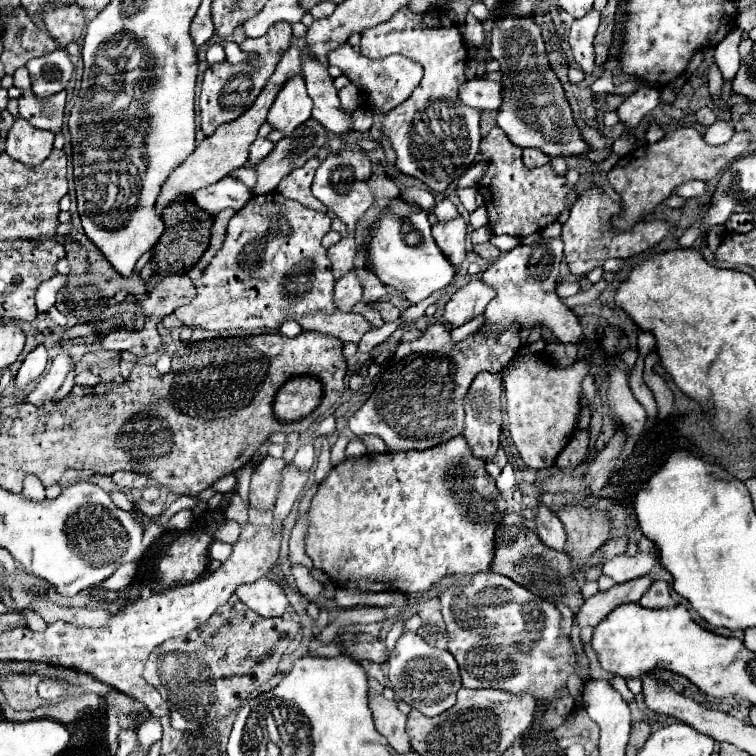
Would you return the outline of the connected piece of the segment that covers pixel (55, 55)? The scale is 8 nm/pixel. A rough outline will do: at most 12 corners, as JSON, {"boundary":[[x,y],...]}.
{"boundary":[[62,48],[28,60],[32,94],[42,100],[64,90],[72,74]]}

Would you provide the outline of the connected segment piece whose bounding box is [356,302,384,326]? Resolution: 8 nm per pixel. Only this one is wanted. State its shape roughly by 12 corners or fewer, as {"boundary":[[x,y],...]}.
{"boundary":[[356,304],[356,312],[372,326],[382,326],[384,320],[372,304]]}

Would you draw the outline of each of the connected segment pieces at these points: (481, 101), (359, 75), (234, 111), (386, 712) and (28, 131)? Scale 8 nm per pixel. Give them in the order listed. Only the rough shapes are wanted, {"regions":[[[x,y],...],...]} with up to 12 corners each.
{"regions":[[[474,78],[458,98],[478,110],[498,110],[500,82]],[[350,44],[328,56],[390,112],[420,84],[420,64],[404,56],[368,60]],[[276,24],[242,50],[256,60],[210,66],[200,92],[202,132],[256,100],[292,40]],[[370,696],[376,728],[396,752],[408,752],[406,714],[394,700]],[[16,118],[6,154],[28,166],[48,158],[54,132]]]}

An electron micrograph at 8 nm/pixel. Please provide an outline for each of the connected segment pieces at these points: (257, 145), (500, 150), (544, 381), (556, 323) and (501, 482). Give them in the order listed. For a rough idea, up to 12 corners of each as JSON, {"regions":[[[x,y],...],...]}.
{"regions":[[[256,138],[250,146],[248,166],[256,166],[272,152],[274,144]],[[494,126],[476,188],[492,234],[540,232],[578,194]],[[544,354],[502,370],[524,464],[550,468],[574,434],[588,362]],[[562,240],[520,244],[480,280],[496,290],[478,334],[544,324],[580,344],[556,294]],[[512,464],[502,468],[496,480],[500,492],[516,486]]]}

